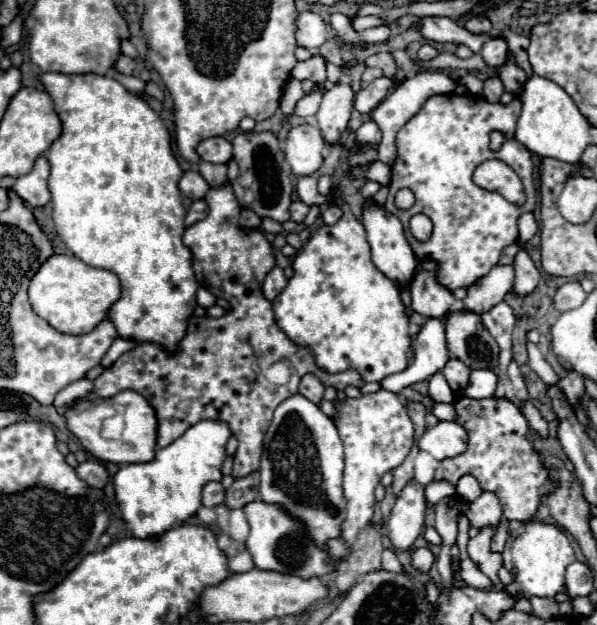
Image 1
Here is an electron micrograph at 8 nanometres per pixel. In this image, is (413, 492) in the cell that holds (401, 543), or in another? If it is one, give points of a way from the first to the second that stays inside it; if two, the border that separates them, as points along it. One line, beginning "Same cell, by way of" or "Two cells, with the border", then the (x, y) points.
Same cell, by way of (419, 505)

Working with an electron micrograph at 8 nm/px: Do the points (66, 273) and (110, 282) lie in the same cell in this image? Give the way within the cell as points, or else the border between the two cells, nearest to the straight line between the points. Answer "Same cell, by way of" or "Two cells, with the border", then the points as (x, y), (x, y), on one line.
Same cell, by way of (73, 267)

